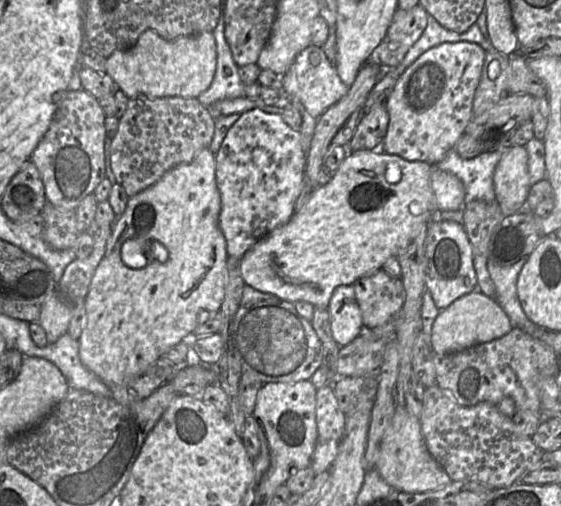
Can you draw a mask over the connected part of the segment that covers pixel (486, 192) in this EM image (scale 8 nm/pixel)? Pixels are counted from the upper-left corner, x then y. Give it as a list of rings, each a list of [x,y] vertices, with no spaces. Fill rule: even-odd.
[[[499,147],[495,151],[482,152],[471,159],[460,157],[455,148],[452,148],[441,162],[432,166],[451,173],[462,181],[465,189],[465,205],[474,200],[491,202],[496,199],[494,172],[509,147]]]

